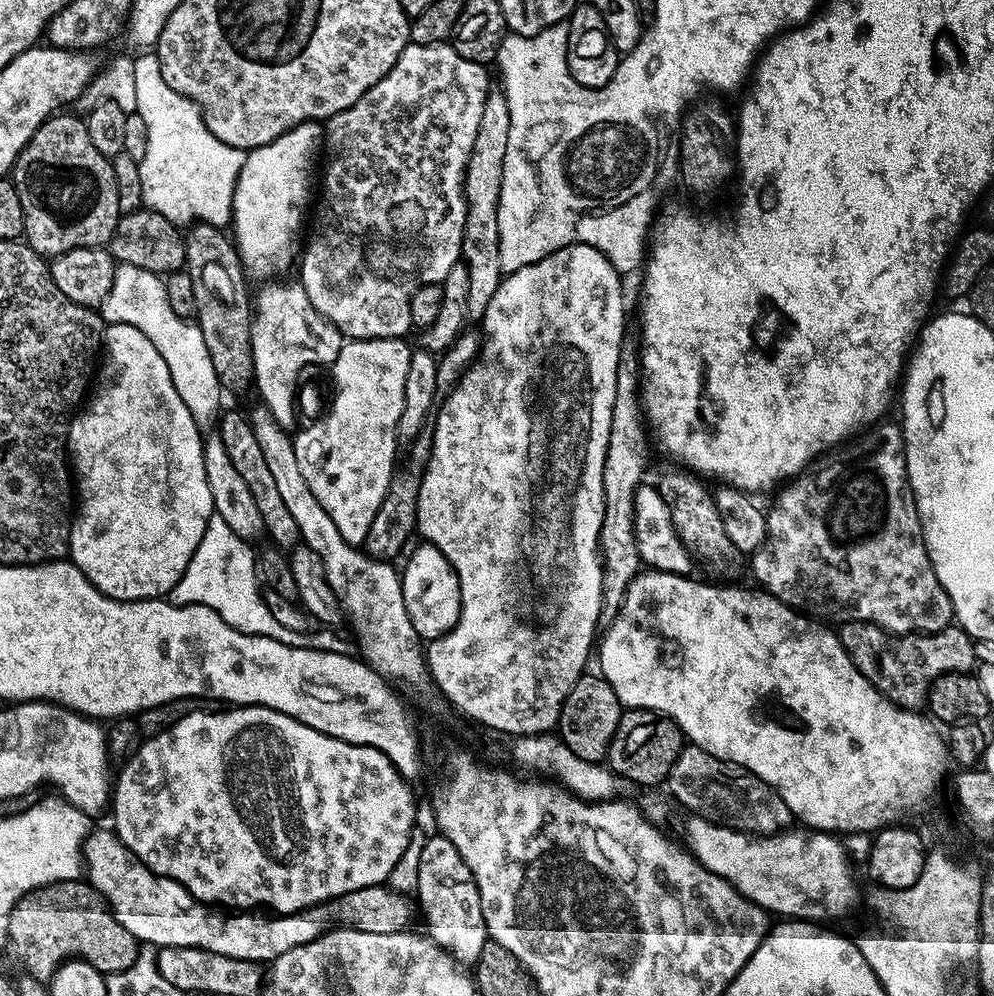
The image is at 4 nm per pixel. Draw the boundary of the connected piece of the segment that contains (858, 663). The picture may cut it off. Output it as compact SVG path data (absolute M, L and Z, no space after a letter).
M845 620L838 635L854 666L890 702L899 708L920 710L928 703L932 681L951 672L971 673L977 667L976 645L959 626L937 632L897 636L864 620Z

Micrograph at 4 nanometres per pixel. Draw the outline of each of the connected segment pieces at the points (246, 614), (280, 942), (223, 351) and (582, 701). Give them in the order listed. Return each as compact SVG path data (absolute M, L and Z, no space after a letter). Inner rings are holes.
M213 513L207 522L198 550L194 552L182 578L172 587L170 600L173 604L201 604L214 610L230 627L251 636L274 638L286 646L303 648L305 635L281 626L270 614L262 595L258 579L256 554L247 541L234 534L222 516Z
M100 828L98 830L93 829L87 839L84 840L84 861L85 861L85 873L87 881L92 885L93 888L96 889L101 896L104 897L105 903L111 909L113 916L118 919L118 922L122 923L122 926L126 928L126 930L130 931L130 934L134 935L136 940L139 943L148 945L154 944L156 948L200 948L206 952L214 953L214 954L222 954L223 957L230 957L234 958L235 960L240 961L250 961L252 963L259 963L259 964L270 964L277 958L281 957L282 954L286 954L286 951L292 950L296 946L305 945L306 942L312 942L314 938L318 938L324 932L327 932L335 925L341 927L348 927L354 928L358 930L362 930L364 933L374 933L374 934L390 934L396 932L405 931L411 924L410 918L412 916L412 910L410 908L410 904L407 900L409 900L403 893L395 892L387 885L376 885L374 887L363 887L362 890L351 891L348 895L342 895L336 897L335 900L325 902L323 904L312 905L308 909L304 909L299 913L287 913L287 914L280 914L277 916L272 916L270 920L258 920L254 918L255 916L253 913L250 912L240 912L237 914L230 914L225 921L220 918L210 918L208 912L209 909L203 905L199 900L195 900L190 893L185 890L184 887L178 882L174 882L172 879L166 879L164 877L159 877L153 874L150 869L145 866L144 863L140 859L138 859L129 849L125 846L122 841L117 838L115 831L113 829L108 828L108 830L104 828Z
M204 221L193 223L185 233L184 239L184 270L190 274L193 285L195 317L194 322L202 330L206 350L210 353L210 362L218 375L219 384L223 389L232 392L244 392L253 385L253 354L250 294L246 292L246 274L240 263L240 255L235 243L223 229L210 226Z
M585 674L570 686L570 694L566 694L566 702L562 702L558 735L562 743L578 758L591 764L601 763L607 757L608 747L614 738L614 730L618 730L618 722L622 715L622 705L618 694L599 674Z

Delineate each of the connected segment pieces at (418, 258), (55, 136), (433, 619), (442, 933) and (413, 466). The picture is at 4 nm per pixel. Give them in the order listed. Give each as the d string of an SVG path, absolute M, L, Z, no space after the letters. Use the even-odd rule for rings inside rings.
M409 42L402 50L402 54L398 58L398 62L390 70L390 74L386 74L386 78L374 85L370 90L366 90L366 94L362 94L362 98L358 98L358 102L354 102L354 106L350 106L346 110L342 110L338 114L334 114L326 122L326 140L328 136L328 161L324 164L324 193L319 196L314 204L314 216L316 212L316 221L312 224L312 233L307 233L306 244L308 240L308 249L303 249L302 255L299 257L300 276L298 282L306 290L306 298L310 298L310 302L314 306L314 310L318 310L318 314L322 314L326 319L337 328L342 335L348 340L394 340L397 338L407 337L412 328L412 319L410 318L410 298L422 286L427 284L443 284L446 274L450 274L450 268L462 260L460 255L460 247L462 246L462 238L464 237L464 223L466 222L466 202L464 201L464 171L468 165L470 158L470 150L474 150L474 138L478 134L478 125L482 123L482 110L486 107L486 98L490 91L488 85L488 71L485 65L478 62L470 62L466 58L462 58L462 54L458 54L455 47L451 43L442 44L414 44Z
M53 114L30 138L12 165L10 179L16 185L18 198L22 198L24 236L29 248L39 256L51 258L75 248L99 248L112 239L121 218L118 206L118 182L114 182L112 160L103 156L90 142L90 130L83 119L76 116Z
M420 542L413 550L408 565L402 568L402 579L406 610L421 641L431 642L445 636L460 617L460 583L447 558L433 544Z
M433 834L422 846L422 862L418 866L418 886L414 893L420 899L424 920L428 923L426 934L442 950L446 950L461 966L475 965L482 946L490 938L482 914L482 902L470 866L462 862L462 854L450 838Z
M430 411L424 421L422 430L416 435L407 448L408 456L393 471L388 492L383 496L382 506L378 508L374 522L366 534L362 548L368 556L375 560L393 561L405 546L408 538L415 533L417 516L417 498L421 488L421 478L428 467L433 448L433 430L436 428L436 412Z

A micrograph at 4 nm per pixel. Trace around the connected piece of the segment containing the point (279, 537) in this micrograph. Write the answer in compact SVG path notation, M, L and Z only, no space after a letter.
M226 412L218 420L218 425L220 424L218 434L222 438L222 446L226 446L226 454L230 454L230 462L234 462L234 467L238 469L238 475L246 481L250 494L254 494L254 503L258 506L258 514L262 514L267 539L272 539L269 541L280 550L291 549L300 540L298 522L294 522L290 510L286 510L282 498L278 495L278 486L274 483L273 476L270 475L270 466L266 466L266 457L262 455L262 446L258 446L258 440L254 438L252 425L245 413L243 416L240 412Z

